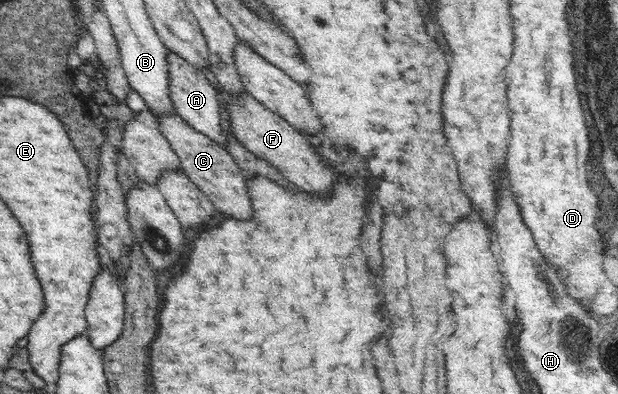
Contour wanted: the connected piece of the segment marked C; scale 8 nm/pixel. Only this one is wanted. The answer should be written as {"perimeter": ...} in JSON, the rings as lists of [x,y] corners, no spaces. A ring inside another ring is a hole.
{"perimeter":[[[177,112],[169,114],[168,117],[160,117],[157,122],[161,132],[179,157],[183,174],[199,187],[207,199],[210,199],[218,215],[222,215],[222,219],[230,219],[230,217],[232,219],[252,219],[254,211],[250,207],[249,191],[246,191],[248,189],[247,174],[239,169],[238,163],[233,161],[227,150],[219,143],[212,141],[207,135],[190,127]]]}

